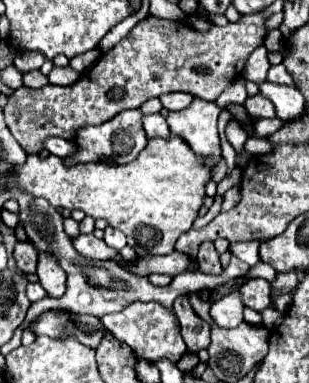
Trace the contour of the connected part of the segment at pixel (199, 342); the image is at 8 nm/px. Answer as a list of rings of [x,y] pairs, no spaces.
[[[186,295],[178,297],[178,301],[174,301],[174,313],[180,321],[180,333],[188,347],[188,353],[198,353],[200,349],[208,349],[210,325],[194,313]]]

